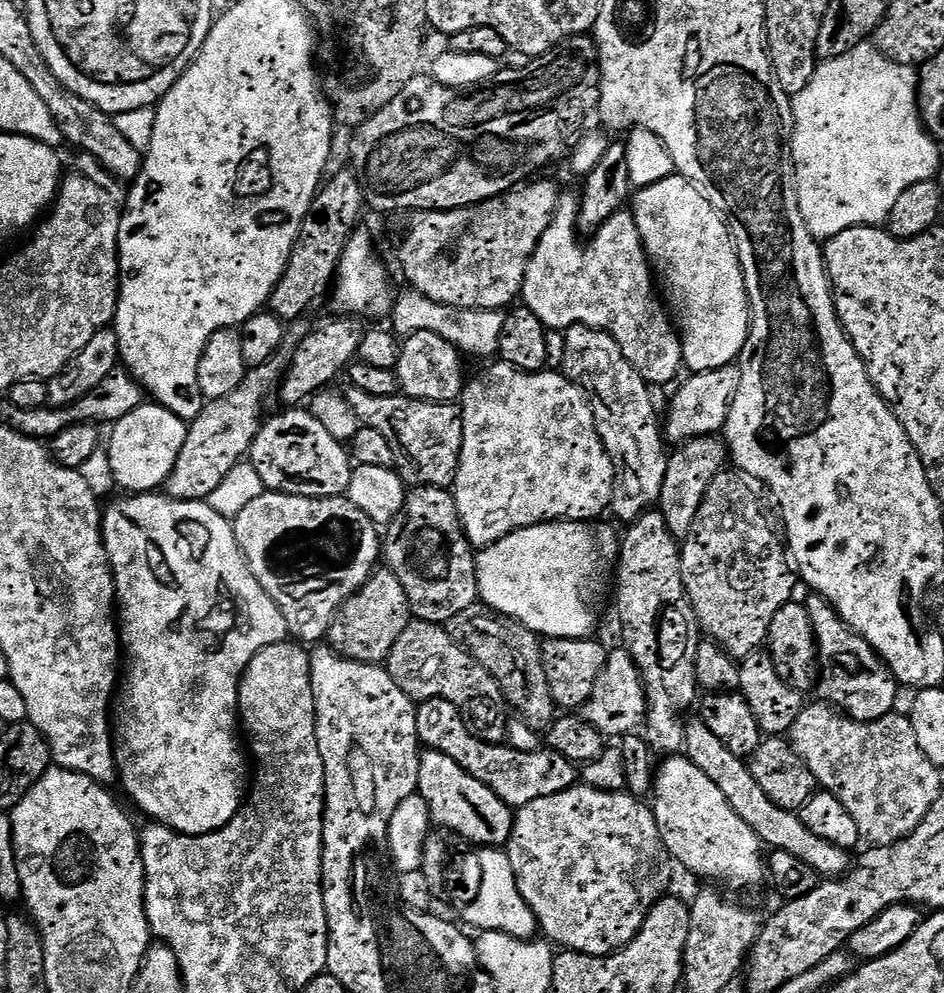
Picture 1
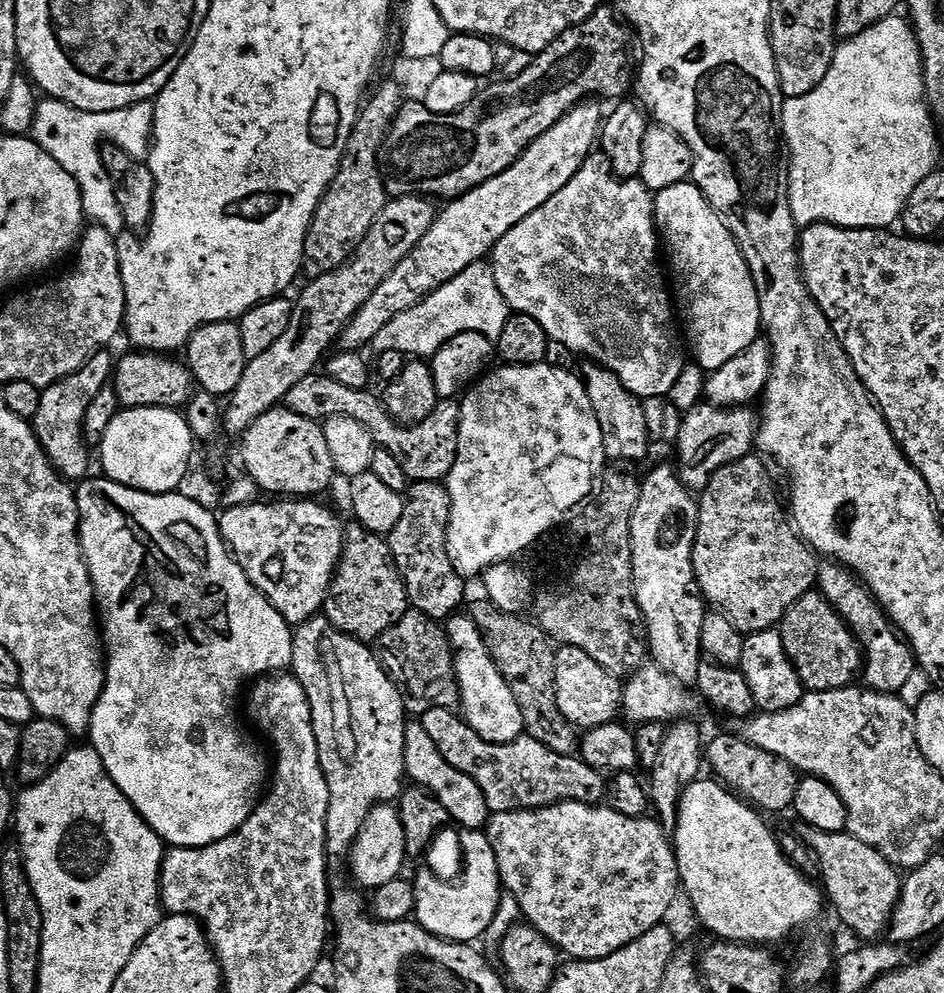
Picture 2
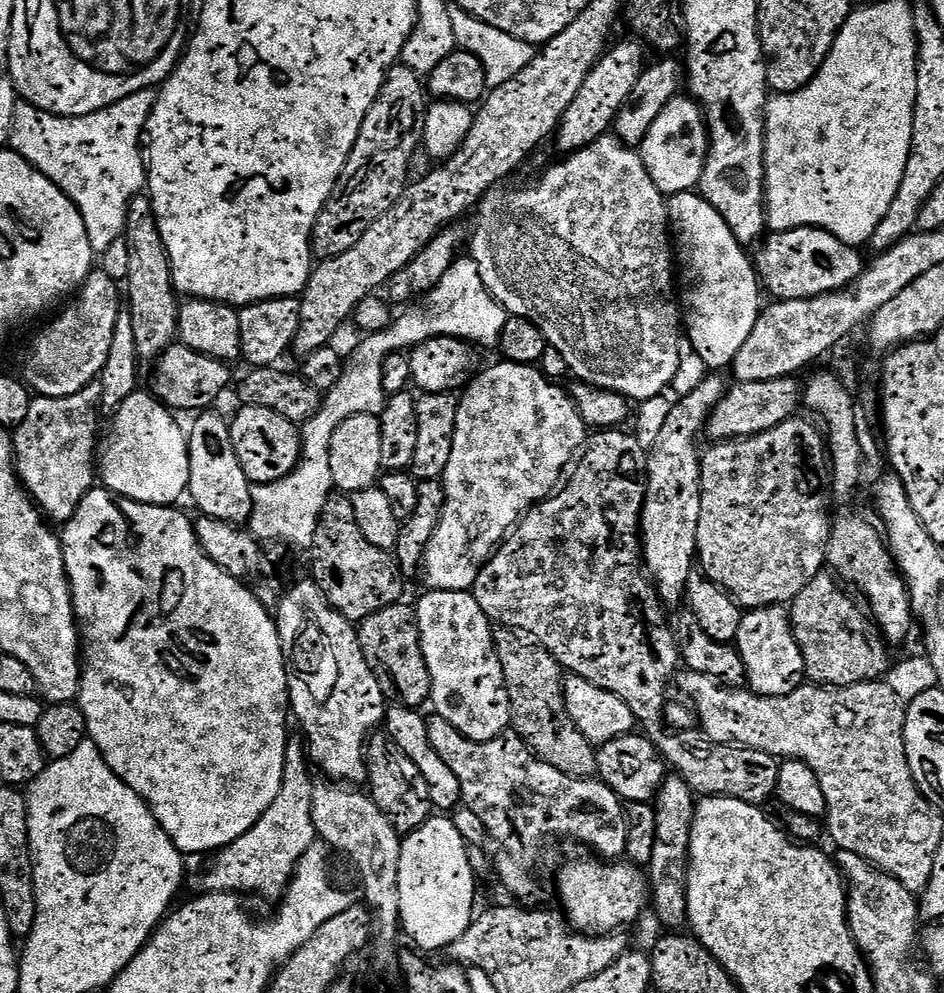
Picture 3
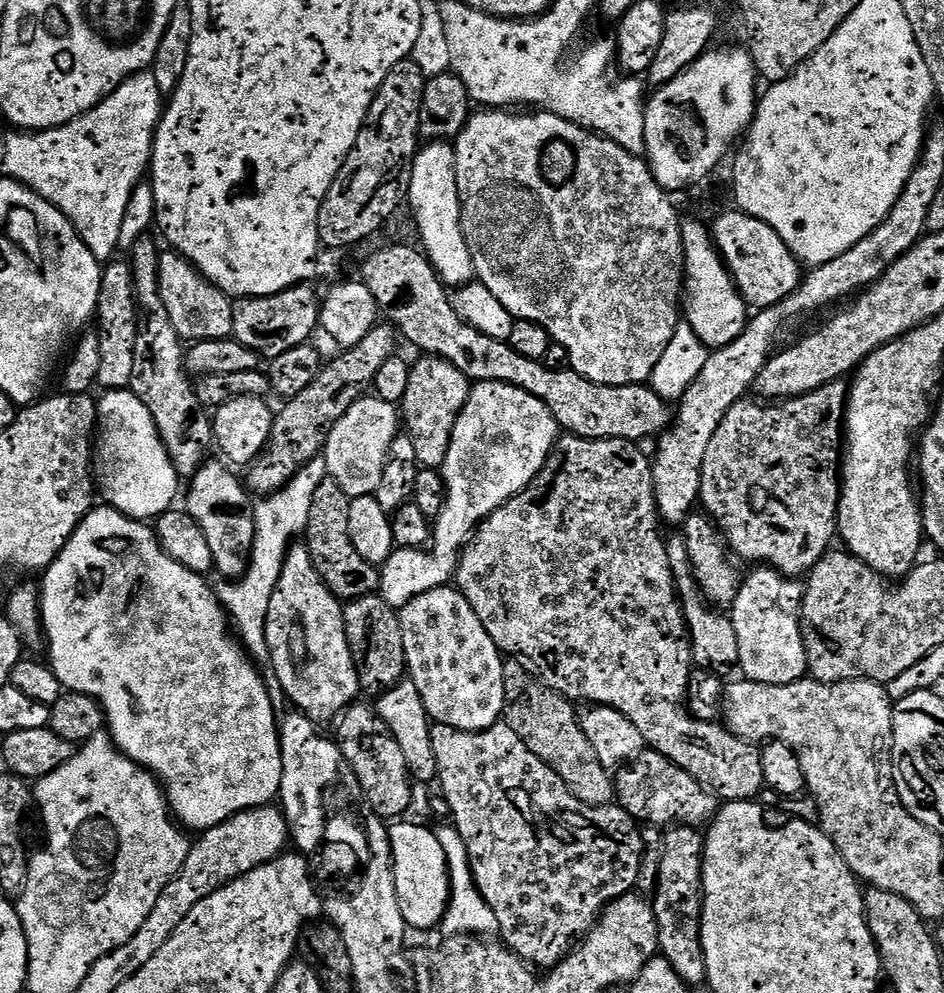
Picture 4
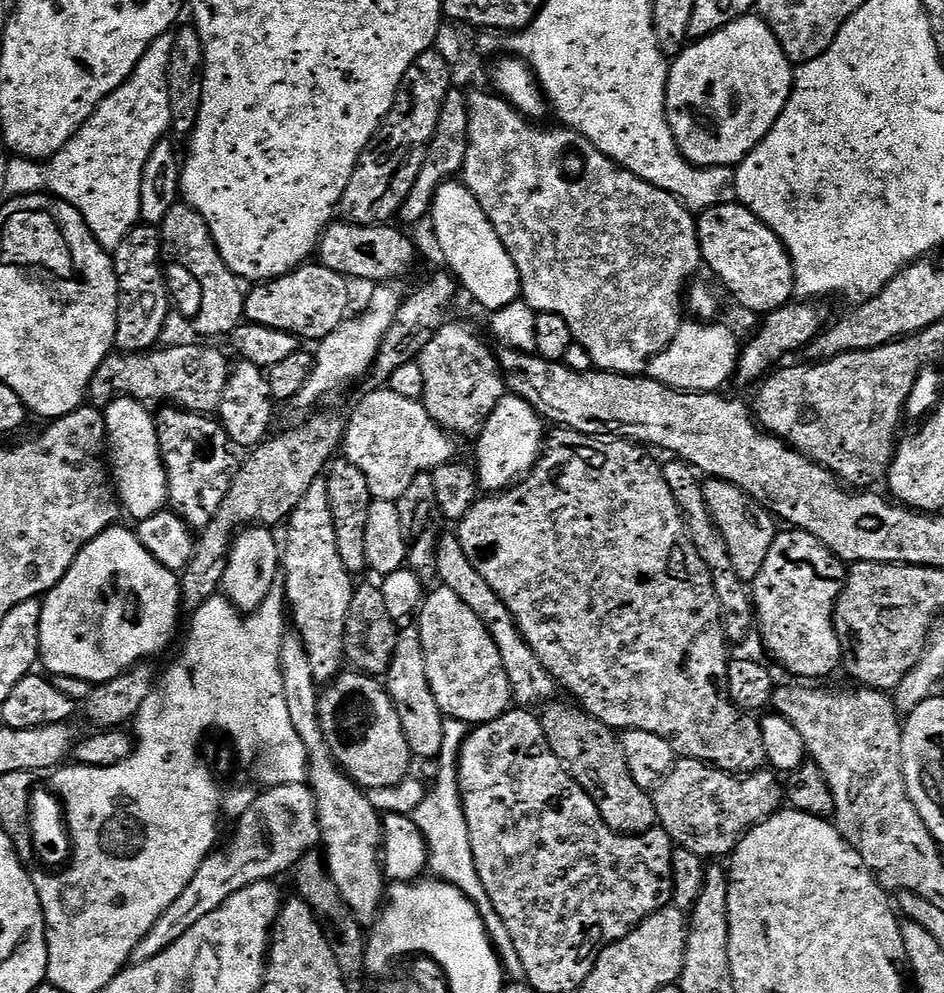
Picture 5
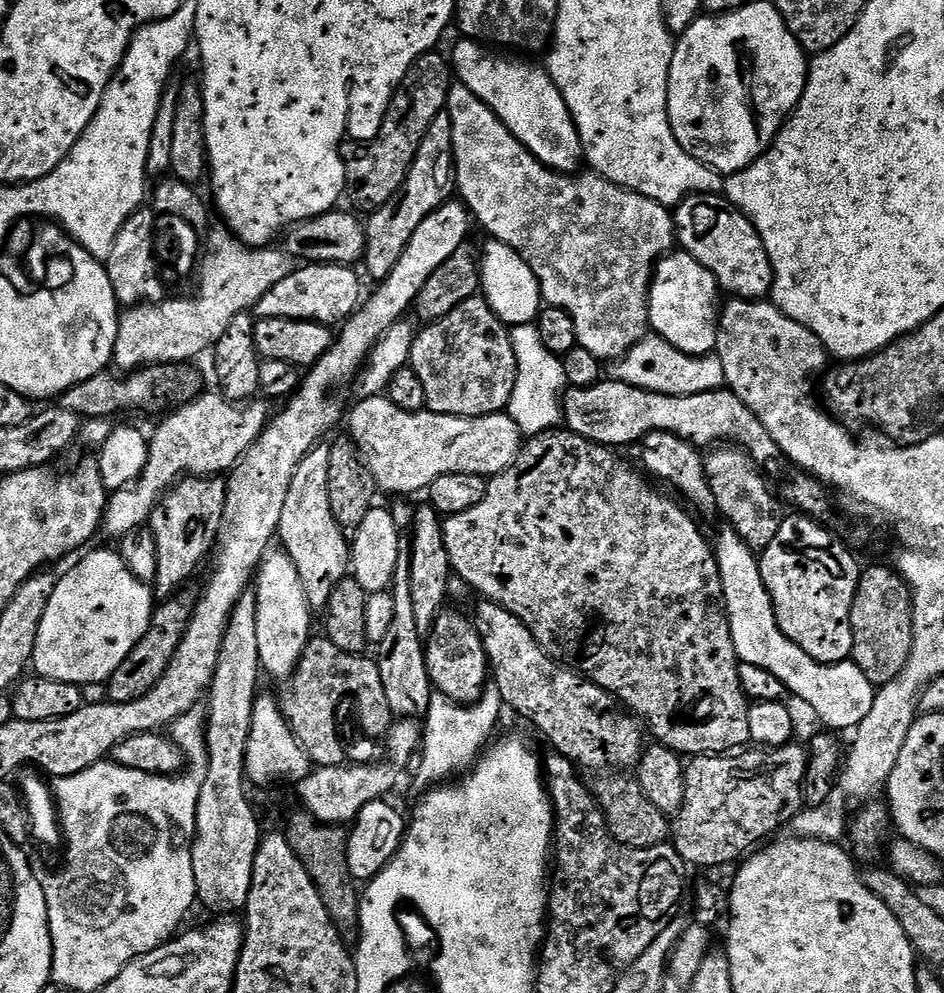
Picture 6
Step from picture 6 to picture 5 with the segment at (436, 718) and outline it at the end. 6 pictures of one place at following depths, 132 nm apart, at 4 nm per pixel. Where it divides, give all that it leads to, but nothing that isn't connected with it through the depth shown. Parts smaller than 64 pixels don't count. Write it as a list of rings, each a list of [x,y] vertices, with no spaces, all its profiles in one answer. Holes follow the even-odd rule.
[[[460,720],[444,721],[444,737],[442,750],[438,757],[440,769],[436,772],[436,785],[424,796],[424,801],[410,812],[413,822],[424,836],[424,843],[428,845],[430,868],[445,884],[452,884],[462,895],[467,896],[473,904],[479,906],[480,917],[484,920],[484,927],[488,929],[492,943],[504,965],[505,973],[517,971],[516,951],[514,942],[510,942],[510,934],[504,929],[504,921],[487,901],[488,895],[478,878],[478,870],[474,866],[474,854],[470,850],[470,834],[468,823],[464,818],[464,807],[460,801],[460,782],[456,778],[460,748],[464,744],[464,737],[470,731],[469,725]]]

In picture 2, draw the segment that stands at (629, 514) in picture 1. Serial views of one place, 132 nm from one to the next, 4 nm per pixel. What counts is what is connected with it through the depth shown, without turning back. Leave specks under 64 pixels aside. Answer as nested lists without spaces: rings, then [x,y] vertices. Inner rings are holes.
[[[585,363],[582,379],[588,391],[590,406],[594,406],[594,414],[598,418],[598,426],[602,426],[602,442],[604,455],[612,460],[640,460],[650,449],[647,436],[646,419],[643,418],[641,401],[610,370],[601,364]]]

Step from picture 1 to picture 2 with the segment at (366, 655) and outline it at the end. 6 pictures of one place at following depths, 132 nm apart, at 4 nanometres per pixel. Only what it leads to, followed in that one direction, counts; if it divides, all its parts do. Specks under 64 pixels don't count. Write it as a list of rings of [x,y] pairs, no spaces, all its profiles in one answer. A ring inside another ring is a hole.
[[[355,522],[349,523],[344,530],[344,552],[328,587],[328,597],[324,599],[323,615],[339,632],[356,640],[376,642],[408,611],[408,591],[404,589],[400,571],[392,563],[387,539],[375,536]]]

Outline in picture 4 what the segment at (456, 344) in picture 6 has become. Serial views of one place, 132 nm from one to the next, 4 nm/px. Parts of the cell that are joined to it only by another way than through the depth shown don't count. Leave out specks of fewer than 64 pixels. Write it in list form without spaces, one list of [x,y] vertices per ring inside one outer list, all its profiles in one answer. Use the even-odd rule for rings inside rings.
[[[421,355],[420,361],[414,366],[414,374],[410,374],[410,386],[406,386],[402,401],[402,412],[407,427],[408,424],[412,427],[410,430],[416,441],[421,465],[443,465],[450,450],[454,428],[472,393],[472,386],[473,381],[450,361],[441,356]]]

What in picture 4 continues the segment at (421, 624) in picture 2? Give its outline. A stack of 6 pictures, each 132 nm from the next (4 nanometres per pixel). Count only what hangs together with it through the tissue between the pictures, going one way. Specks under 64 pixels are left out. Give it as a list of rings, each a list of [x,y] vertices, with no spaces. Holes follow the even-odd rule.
[[[373,594],[371,596],[359,596],[351,601],[346,608],[346,623],[348,634],[353,645],[364,651],[362,656],[362,668],[366,673],[366,680],[377,684],[380,690],[387,690],[401,683],[405,679],[404,667],[408,664],[409,641],[406,638],[406,624],[401,613],[389,606],[383,596]]]

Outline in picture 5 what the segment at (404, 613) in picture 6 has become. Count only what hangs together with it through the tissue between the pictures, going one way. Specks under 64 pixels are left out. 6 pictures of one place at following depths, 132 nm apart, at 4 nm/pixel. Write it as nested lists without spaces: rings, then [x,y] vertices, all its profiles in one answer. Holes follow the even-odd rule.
[[[416,626],[399,629],[394,646],[394,658],[386,673],[386,687],[394,702],[394,710],[398,710],[398,722],[402,722],[402,734],[406,734],[406,742],[410,742],[413,757],[439,757],[446,717],[440,711],[438,702],[431,693],[430,683],[427,681],[422,642]]]

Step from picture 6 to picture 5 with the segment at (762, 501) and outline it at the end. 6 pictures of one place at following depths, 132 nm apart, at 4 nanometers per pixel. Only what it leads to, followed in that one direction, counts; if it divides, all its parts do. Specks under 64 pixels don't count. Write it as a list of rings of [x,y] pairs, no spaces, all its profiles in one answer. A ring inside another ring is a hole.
[[[708,478],[701,483],[700,489],[706,502],[706,510],[710,512],[710,518],[728,553],[729,566],[740,580],[755,581],[762,570],[762,562],[766,560],[766,554],[778,535],[777,521],[765,505],[759,504],[754,497],[746,495],[730,482]]]

